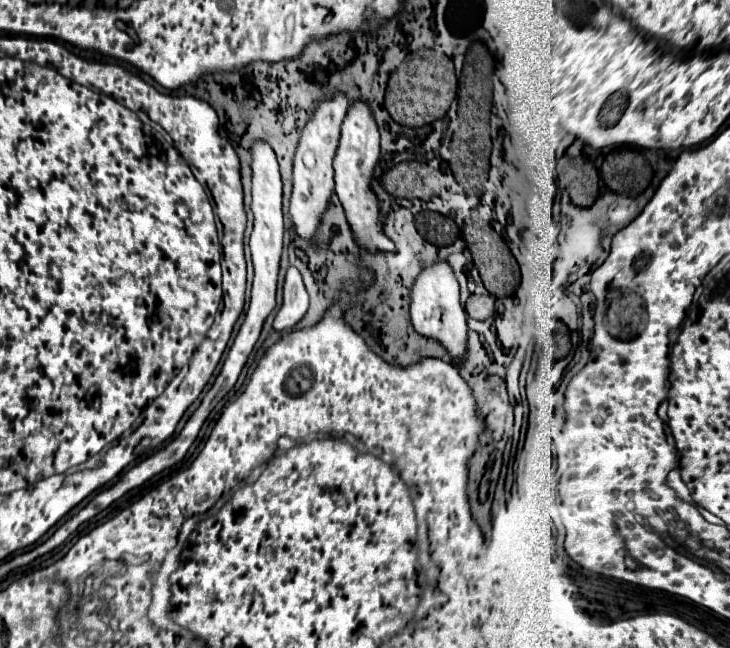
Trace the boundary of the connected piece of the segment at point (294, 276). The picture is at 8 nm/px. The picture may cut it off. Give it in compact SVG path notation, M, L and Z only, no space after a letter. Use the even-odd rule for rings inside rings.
M290 266L286 274L286 282L284 282L284 302L274 318L274 330L282 332L282 330L290 330L292 326L296 326L304 318L308 304L310 304L308 292L304 288L302 276L298 268Z

